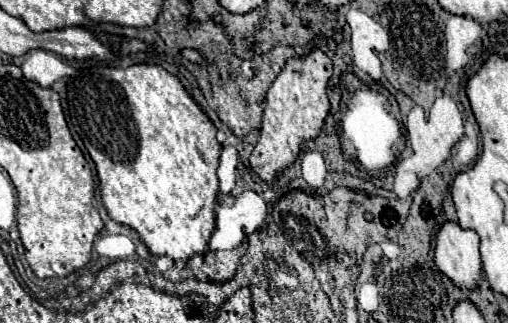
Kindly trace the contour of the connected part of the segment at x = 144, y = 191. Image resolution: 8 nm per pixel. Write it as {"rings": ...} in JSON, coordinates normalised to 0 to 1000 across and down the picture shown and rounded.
{"rings":[[[183,189],[183,195],[163,195],[156,214],[152,214],[152,232],[148,238],[136,238],[132,251],[132,331],[136,331],[136,362],[140,362],[140,381],[152,406],[152,418],[159,424],[167,461],[175,467],[187,517],[191,517],[191,542],[195,542],[195,579],[199,579],[199,616],[203,616],[203,635],[215,659],[215,672],[230,690],[242,690],[242,697],[254,697],[262,703],[278,740],[285,746],[289,771],[301,783],[301,789],[333,789],[337,802],[376,802],[384,783],[407,783],[411,765],[411,734],[423,709],[423,616],[431,604],[431,560],[427,560],[427,511],[431,511],[431,480],[435,480],[435,449],[427,443],[423,430],[423,387],[411,375],[411,362],[396,344],[396,331],[380,313],[380,300],[364,282],[364,269],[356,263],[356,251],[348,238],[341,238],[337,226],[329,226],[329,245],[333,257],[325,263],[325,214],[317,201],[295,198],[266,198],[250,211],[219,207],[219,201],[199,201],[195,189]]]}

